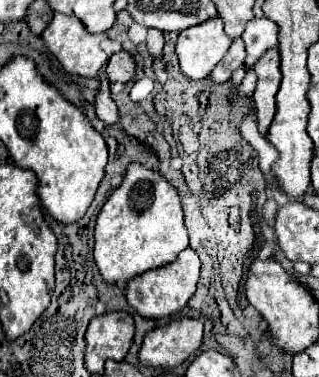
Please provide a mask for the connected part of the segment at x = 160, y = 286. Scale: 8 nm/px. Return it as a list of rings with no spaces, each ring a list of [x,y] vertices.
[[[186,248],[168,266],[160,266],[158,270],[148,270],[148,272],[138,274],[136,278],[128,280],[126,300],[138,314],[142,314],[146,318],[162,318],[162,316],[182,310],[188,304],[190,296],[196,290],[198,276],[200,276],[200,258],[192,248]]]

